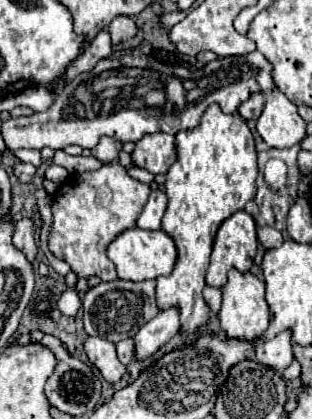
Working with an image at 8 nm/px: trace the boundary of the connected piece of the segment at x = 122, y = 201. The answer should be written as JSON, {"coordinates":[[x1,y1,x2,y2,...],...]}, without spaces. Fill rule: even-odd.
{"coordinates":[[101,137,91,150,91,155,103,165,97,171,85,171,81,175,69,175,59,187,53,201,53,227,49,237,49,249,55,257,67,261,71,271,79,277,101,277,101,281,115,281,117,273,113,263,105,255,105,247,125,229,135,227,141,207,149,199,149,185,133,179,119,163,121,141]]}

